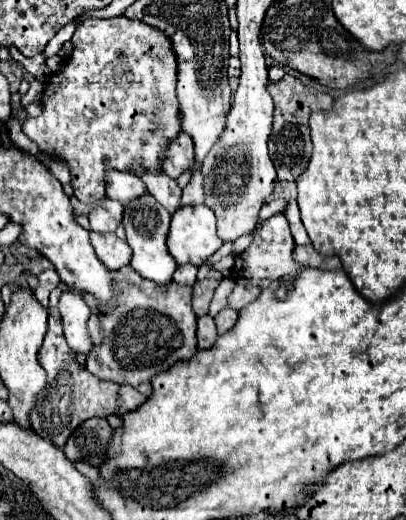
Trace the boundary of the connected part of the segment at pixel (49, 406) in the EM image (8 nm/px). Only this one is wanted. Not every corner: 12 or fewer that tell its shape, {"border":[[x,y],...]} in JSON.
{"border":[[49,296],[39,350],[47,388],[31,412],[35,434],[63,448],[93,416],[117,412],[119,386],[75,362]]}

